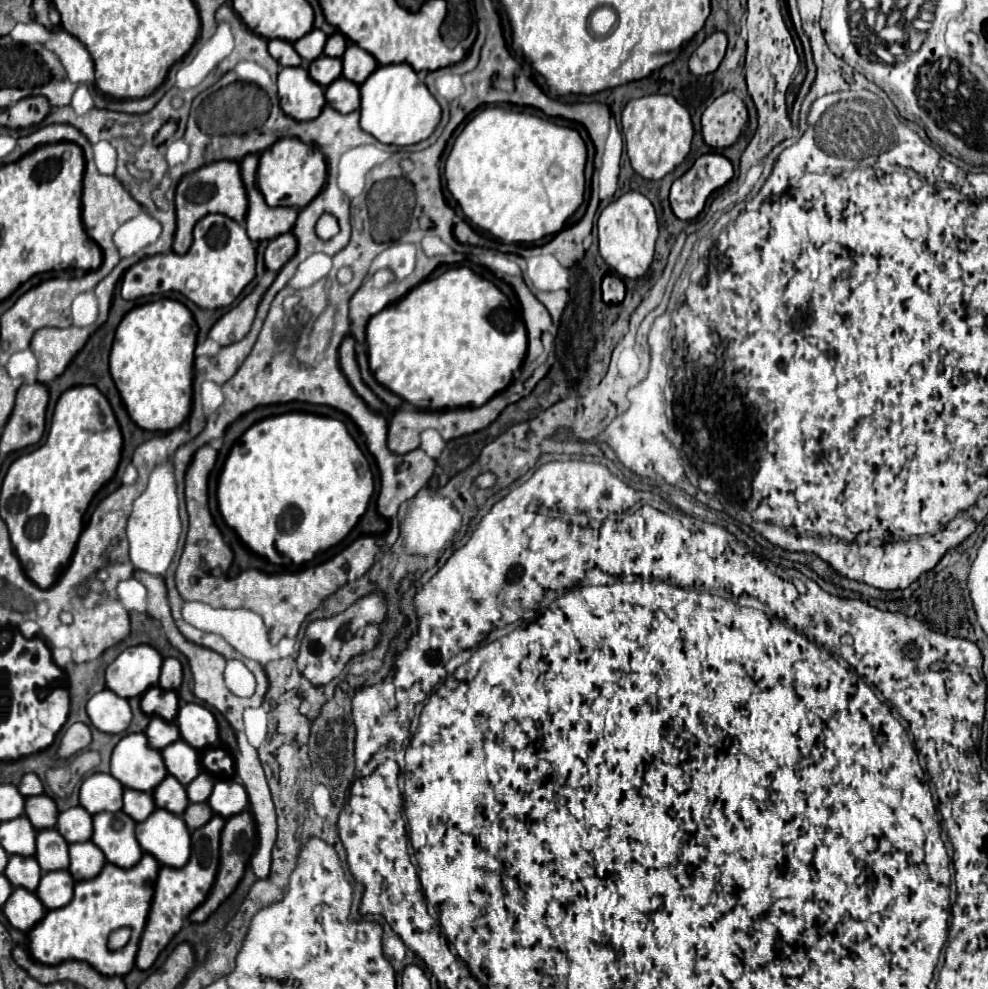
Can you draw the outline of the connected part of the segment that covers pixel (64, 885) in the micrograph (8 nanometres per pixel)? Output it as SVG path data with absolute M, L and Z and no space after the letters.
M62 869L56 873L44 873L36 889L36 895L46 909L58 909L68 905L68 901L72 899L72 891L74 891L72 875Z

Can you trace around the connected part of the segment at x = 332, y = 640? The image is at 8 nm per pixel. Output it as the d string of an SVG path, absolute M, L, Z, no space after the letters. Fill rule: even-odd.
M370 593L362 599L358 599L352 607L348 607L344 613L330 617L330 619L318 619L308 623L300 655L298 655L298 671L302 677L306 677L312 685L322 687L328 685L334 677L340 675L344 665L350 661L350 657L370 651L380 635L380 623L386 617L386 601L378 593Z

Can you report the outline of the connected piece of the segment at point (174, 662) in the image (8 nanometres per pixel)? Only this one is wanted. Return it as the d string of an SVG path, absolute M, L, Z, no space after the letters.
M166 659L162 665L162 673L160 673L160 681L158 685L166 691L176 691L182 683L182 665L178 659Z

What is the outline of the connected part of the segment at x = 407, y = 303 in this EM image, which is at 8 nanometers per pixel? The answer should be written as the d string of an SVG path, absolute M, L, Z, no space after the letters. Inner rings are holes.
M468 267L442 273L436 279L416 285L400 301L376 313L366 327L368 363L376 381L404 401L430 411L482 407L498 391L504 391L526 355L526 327L520 311L490 281L476 277Z

